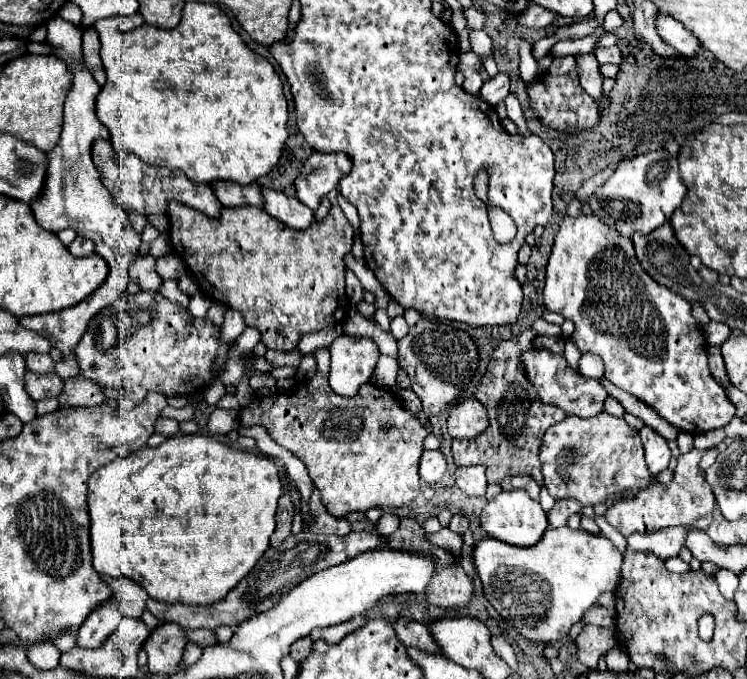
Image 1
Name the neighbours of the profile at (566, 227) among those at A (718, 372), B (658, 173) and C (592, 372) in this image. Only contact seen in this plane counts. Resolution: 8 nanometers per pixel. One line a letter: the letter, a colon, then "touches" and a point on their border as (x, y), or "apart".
A: touches (710, 369)
B: touches (610, 225)
C: touches (598, 356)

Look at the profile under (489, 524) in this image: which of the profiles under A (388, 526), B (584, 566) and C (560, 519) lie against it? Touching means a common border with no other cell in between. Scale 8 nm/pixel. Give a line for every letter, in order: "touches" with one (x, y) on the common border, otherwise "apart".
A: apart
B: touches (515, 544)
C: touches (547, 520)

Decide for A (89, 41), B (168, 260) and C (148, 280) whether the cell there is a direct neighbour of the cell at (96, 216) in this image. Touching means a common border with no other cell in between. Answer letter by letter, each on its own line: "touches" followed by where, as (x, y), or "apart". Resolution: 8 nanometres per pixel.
A: touches (84, 61)
B: apart
C: touches (130, 265)

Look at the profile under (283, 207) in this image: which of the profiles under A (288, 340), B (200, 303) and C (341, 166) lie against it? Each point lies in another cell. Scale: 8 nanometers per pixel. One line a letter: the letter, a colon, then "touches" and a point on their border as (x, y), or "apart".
A: touches (284, 223)
B: apart
C: touches (303, 203)

